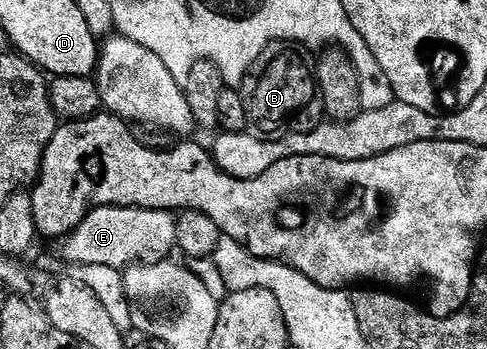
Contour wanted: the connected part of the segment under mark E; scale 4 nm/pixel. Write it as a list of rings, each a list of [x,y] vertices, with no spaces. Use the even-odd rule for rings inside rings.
[[[101,205],[99,209],[94,209],[89,213],[83,221],[78,224],[66,237],[61,238],[58,253],[70,265],[95,265],[96,268],[102,269],[118,269],[117,271],[125,271],[131,265],[155,265],[158,261],[167,260],[171,256],[170,252],[176,249],[176,225],[178,218],[173,212],[164,209],[133,209],[132,207],[124,207],[123,205]]]

